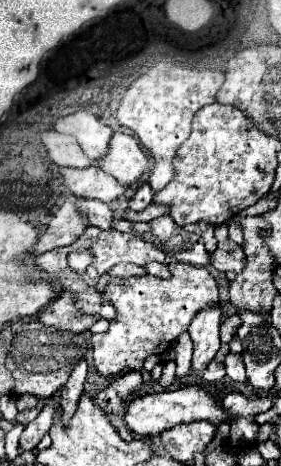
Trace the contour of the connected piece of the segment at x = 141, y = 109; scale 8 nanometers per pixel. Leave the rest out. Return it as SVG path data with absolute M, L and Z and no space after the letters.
M160 61L144 75L140 75L132 85L126 89L116 119L122 127L132 129L132 133L142 141L146 151L152 157L152 171L150 171L150 187L152 191L160 191L174 175L172 159L178 147L190 137L190 125L196 111L204 105L214 103L214 95L224 83L222 71L198 71L190 67L182 67L170 61Z

